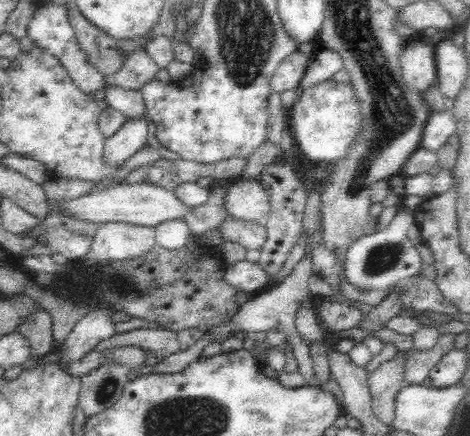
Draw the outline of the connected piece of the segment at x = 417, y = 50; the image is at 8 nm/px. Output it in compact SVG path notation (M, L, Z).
M421 38L406 41L400 54L400 65L404 82L411 89L422 93L435 82L435 43L421 43Z

